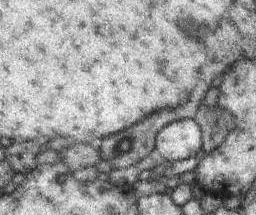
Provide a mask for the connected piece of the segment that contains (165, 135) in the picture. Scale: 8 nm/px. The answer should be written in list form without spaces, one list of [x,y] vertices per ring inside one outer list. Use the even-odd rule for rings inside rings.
[[[180,119],[168,123],[157,134],[155,148],[166,162],[199,157],[202,141],[198,123],[194,119]]]

